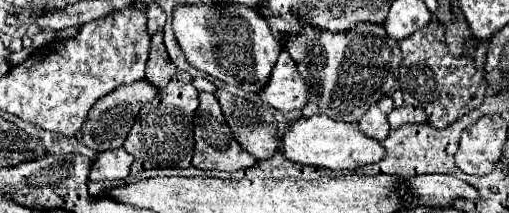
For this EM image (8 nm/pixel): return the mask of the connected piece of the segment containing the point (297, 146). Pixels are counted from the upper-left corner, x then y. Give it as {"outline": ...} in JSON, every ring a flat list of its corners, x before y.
{"outline":[[311,116,307,120,301,118,289,126,283,138,283,156,287,156,287,160,309,166,321,166,331,170,355,170,379,162,385,156,385,148,377,140,365,136,357,128,357,124,331,120,329,116]]}

